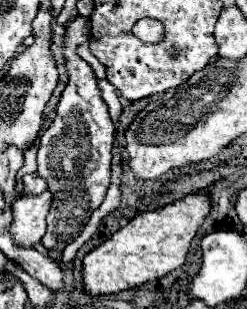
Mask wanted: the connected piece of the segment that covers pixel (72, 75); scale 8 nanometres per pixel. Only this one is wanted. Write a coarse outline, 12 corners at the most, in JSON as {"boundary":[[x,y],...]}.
{"boundary":[[90,20],[62,40],[68,84],[38,144],[52,194],[46,248],[64,250],[102,204],[114,124],[78,56]]}

